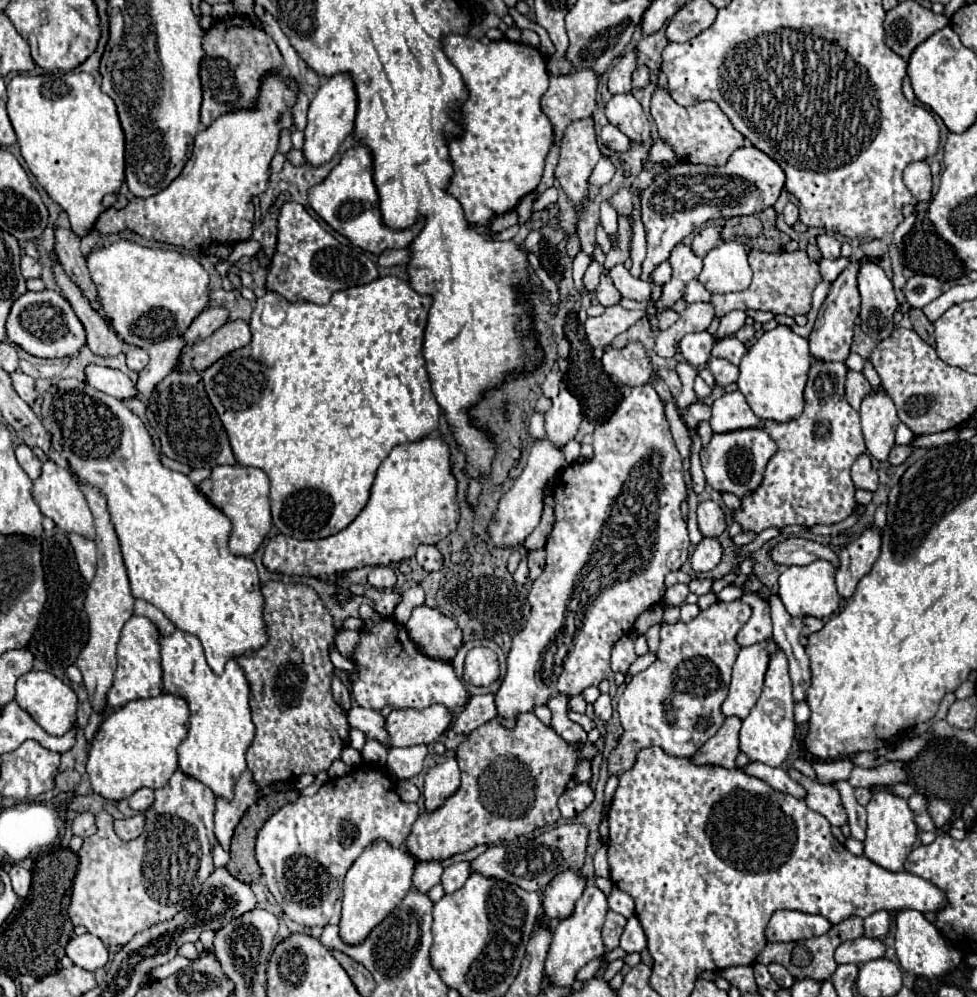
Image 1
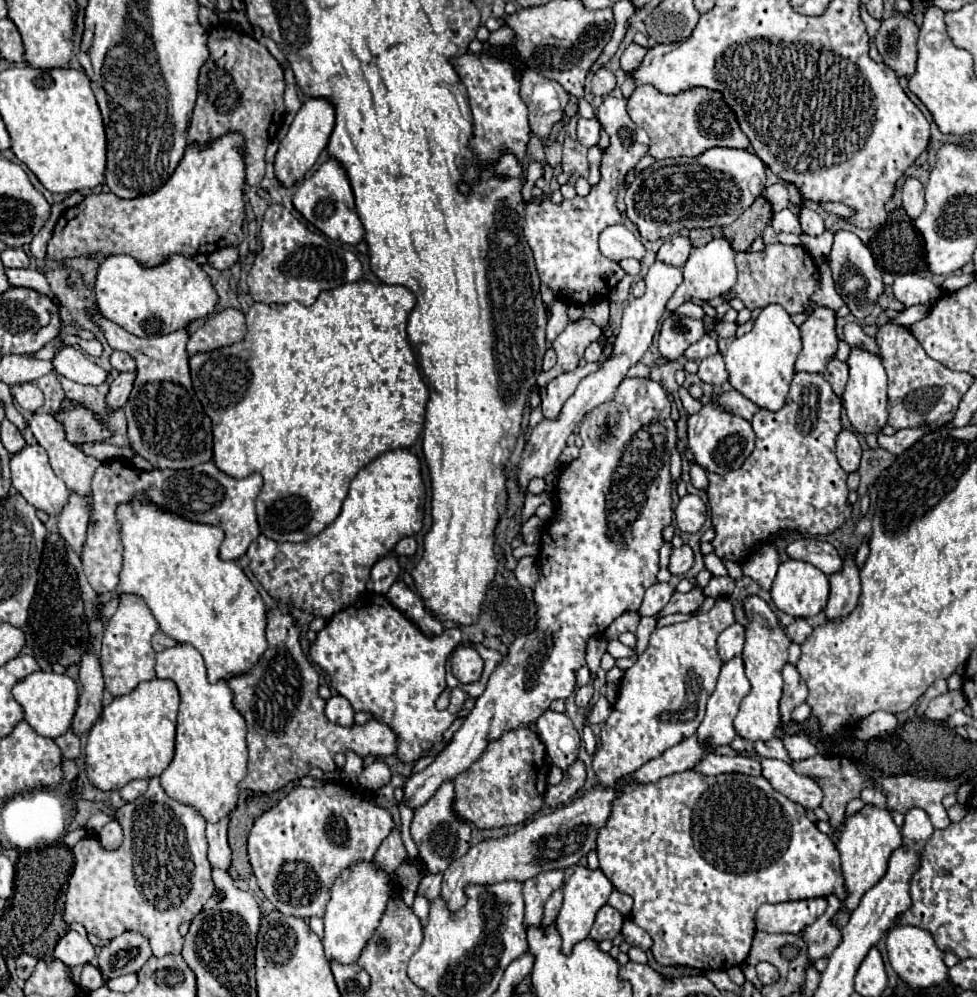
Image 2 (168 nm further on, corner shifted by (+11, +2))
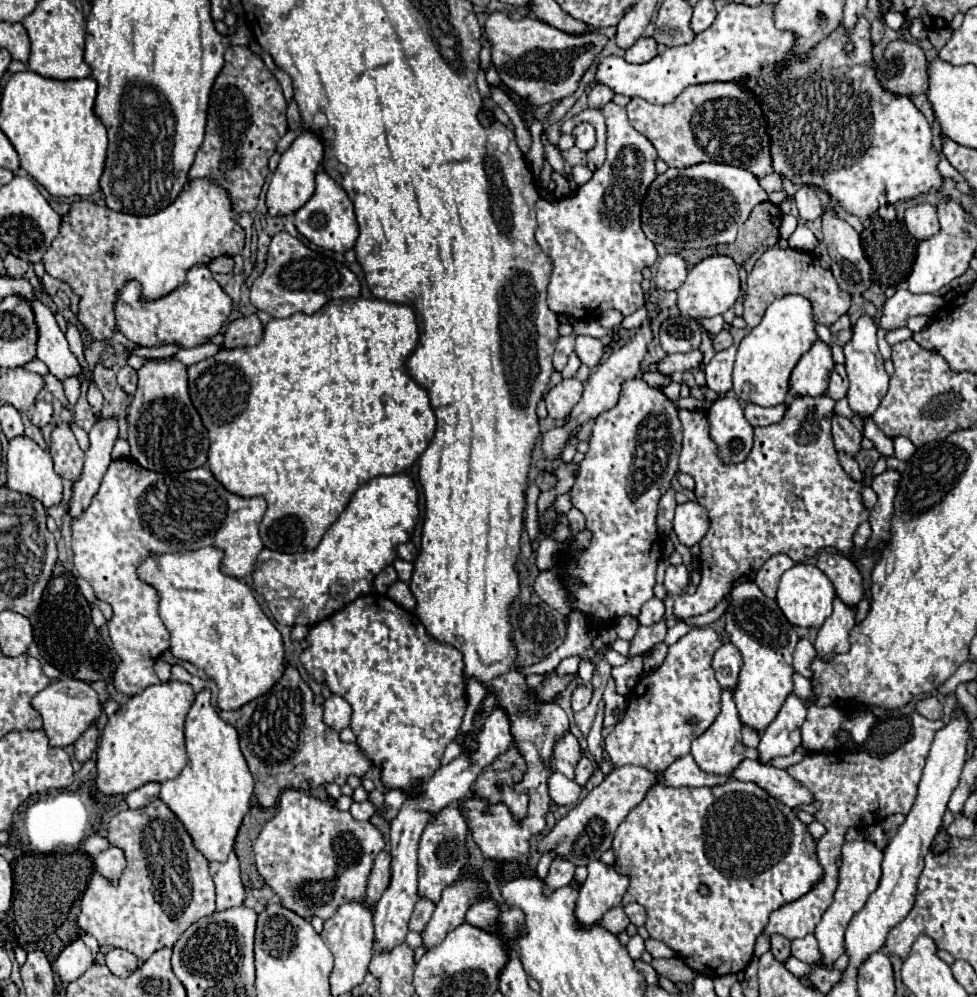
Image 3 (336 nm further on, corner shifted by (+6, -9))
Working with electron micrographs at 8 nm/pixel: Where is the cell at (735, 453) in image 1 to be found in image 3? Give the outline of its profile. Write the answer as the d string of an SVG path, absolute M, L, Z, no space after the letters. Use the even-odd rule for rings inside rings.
M721 396L707 412L709 436L717 444L717 456L723 464L739 464L753 448L753 426L745 420L743 408L735 396Z

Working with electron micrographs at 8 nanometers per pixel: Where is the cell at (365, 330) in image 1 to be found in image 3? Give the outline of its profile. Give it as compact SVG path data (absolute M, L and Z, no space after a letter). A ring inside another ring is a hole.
M343 298L343 300L339 300L339 302L337 302L337 300L327 302L325 308L323 308L321 312L313 314L313 316L307 316L307 314L303 314L303 312L295 312L295 314L289 316L289 318L273 318L269 324L265 324L263 340L261 340L259 344L247 346L247 348L235 348L235 350L229 350L229 352L221 350L221 352L217 352L215 356L205 358L205 360L201 360L199 364L193 364L193 366L187 368L187 370L189 370L189 394L191 394L191 400L193 400L193 406L197 408L203 424L205 424L205 428L207 428L207 432L209 432L209 440L211 440L209 460L207 460L209 470L213 472L213 476L215 476L229 492L233 492L233 494L237 494L237 496L245 496L245 498L263 496L263 498L267 500L267 512L265 512L265 518L261 520L261 526L259 526L259 534L261 534L261 540L263 540L265 548L269 548L269 550L279 550L279 552L309 552L309 550L317 548L319 542L321 542L321 538L325 536L325 532L327 532L327 530L331 528L331 524L339 518L339 514L345 510L345 506L349 504L351 496L355 494L355 490L357 490L363 482L367 482L367 480L371 480L371 478L375 478L375 476L383 476L383 474L389 476L389 474L405 472L405 470L411 468L413 462L425 452L425 448L429 446L431 438L435 436L437 418L435 418L435 412L433 412L433 408L431 408L431 404L429 404L429 396L427 396L425 388L419 386L419 384L409 376L409 372L407 372L407 360L409 360L409 356L413 354L417 342L419 342L419 328L417 328L417 320L415 320L415 310L413 310L411 306L407 306L407 304L397 304L397 302L385 302L385 300L377 300L377 298L371 298L371 300L365 300L365 298Z

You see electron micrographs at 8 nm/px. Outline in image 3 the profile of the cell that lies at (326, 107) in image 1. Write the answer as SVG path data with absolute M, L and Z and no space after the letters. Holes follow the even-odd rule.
M303 130L295 138L291 148L281 154L281 162L279 162L277 170L273 172L273 178L271 178L271 184L267 190L267 208L269 208L271 216L291 214L291 212L299 210L313 196L315 172L317 172L323 156L325 156L323 138L313 130Z

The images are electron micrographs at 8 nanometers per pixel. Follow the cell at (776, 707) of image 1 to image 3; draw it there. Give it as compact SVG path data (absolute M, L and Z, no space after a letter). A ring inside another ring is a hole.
M745 582L733 588L731 602L725 610L727 618L727 634L729 640L739 648L743 656L743 666L739 672L735 704L739 710L739 718L745 726L753 728L755 732L763 732L777 716L781 704L793 690L793 650L797 644L797 634L793 626L787 622L783 612L779 610L777 602L763 596L755 582Z

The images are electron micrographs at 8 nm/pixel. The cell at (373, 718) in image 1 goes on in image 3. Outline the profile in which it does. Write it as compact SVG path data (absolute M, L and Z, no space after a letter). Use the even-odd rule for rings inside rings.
M333 694L331 698L327 698L325 704L323 704L323 710L325 710L325 714L323 714L325 724L329 728L333 728L335 732L341 732L343 728L349 726L349 722L351 722L351 706L341 696Z

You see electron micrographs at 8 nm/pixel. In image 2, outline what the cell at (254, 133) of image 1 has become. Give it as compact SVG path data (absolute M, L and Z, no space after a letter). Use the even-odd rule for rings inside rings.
M228 133L228 137L220 137L220 141L212 141L200 149L198 145L188 145L184 159L176 167L174 175L152 195L136 197L136 199L120 199L114 193L98 193L86 195L82 203L64 209L60 215L52 237L48 241L46 259L64 261L72 257L90 257L90 255L130 255L142 267L156 267L168 261L170 255L210 255L212 251L224 247L238 247L242 243L242 223L244 223L244 161L240 161L240 137L236 133Z

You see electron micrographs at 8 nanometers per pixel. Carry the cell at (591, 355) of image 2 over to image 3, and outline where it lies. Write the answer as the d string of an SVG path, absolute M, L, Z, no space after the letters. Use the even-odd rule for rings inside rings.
M579 336L577 342L575 342L575 352L579 354L581 362L589 368L595 368L605 356L603 344L597 338L591 338L591 336Z

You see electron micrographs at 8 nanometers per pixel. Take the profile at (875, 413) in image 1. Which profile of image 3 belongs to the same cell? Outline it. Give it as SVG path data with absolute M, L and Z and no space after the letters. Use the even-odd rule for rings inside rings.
M861 316L859 322L853 326L853 338L849 344L843 346L843 352L847 358L845 368L849 374L849 392L847 392L849 406L853 414L857 414L861 420L873 418L873 412L879 408L889 388L889 376L883 368L883 358L877 350L877 324L869 316Z

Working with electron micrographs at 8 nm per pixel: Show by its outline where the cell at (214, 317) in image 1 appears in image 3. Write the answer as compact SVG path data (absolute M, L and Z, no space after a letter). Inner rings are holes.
M177 358L147 360L139 370L139 386L127 410L131 458L153 472L185 472L207 462L209 436L191 404L187 368Z

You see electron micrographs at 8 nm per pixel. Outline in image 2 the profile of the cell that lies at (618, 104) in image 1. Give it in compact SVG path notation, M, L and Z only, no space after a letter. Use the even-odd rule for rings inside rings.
M606 95L596 111L598 121L610 135L610 145L604 149L600 165L600 181L592 185L586 197L564 199L560 205L552 205L550 199L534 199L526 205L524 235L534 251L540 281L552 289L556 297L568 297L574 303L588 303L592 299L608 297L626 271L618 261L606 259L598 249L598 235L608 223L624 223L616 209L616 195L628 173L636 169L636 163L648 153L650 139L642 127L638 127L626 113L626 99Z

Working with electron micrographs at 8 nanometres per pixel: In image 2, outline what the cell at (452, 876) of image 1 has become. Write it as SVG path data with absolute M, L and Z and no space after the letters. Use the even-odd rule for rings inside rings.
M424 875L418 885L416 895L426 897L428 901L436 899L440 895L440 881L442 881L442 875Z

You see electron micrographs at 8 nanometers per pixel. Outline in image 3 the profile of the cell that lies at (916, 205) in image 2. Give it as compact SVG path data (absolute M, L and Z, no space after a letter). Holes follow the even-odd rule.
M919 202L915 206L909 206L905 210L905 226L917 240L933 236L939 230L935 206L931 206L929 202Z

